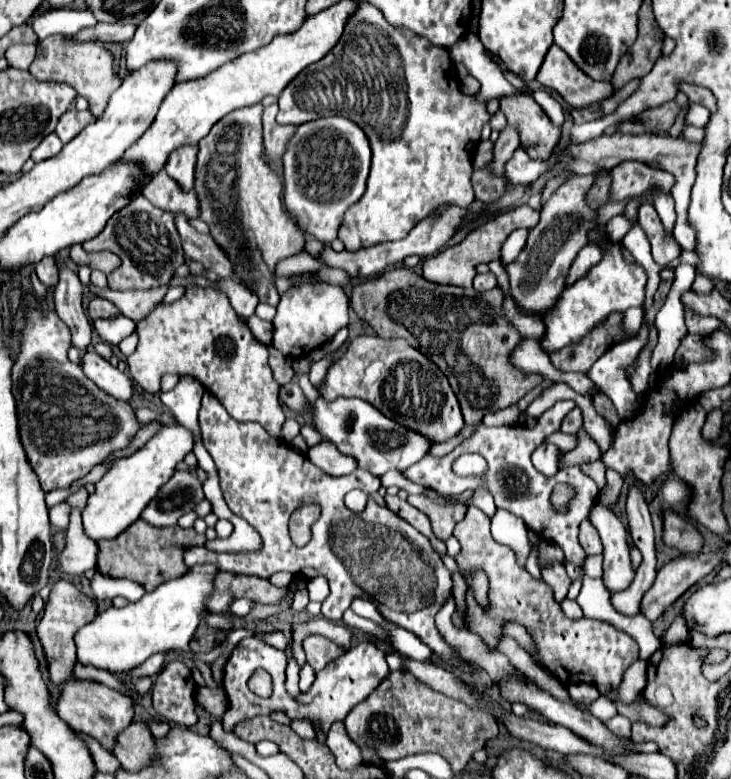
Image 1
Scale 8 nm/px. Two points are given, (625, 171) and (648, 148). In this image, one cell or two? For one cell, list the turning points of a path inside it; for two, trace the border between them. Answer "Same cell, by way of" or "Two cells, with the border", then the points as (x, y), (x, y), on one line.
Two cells, with the border (611, 171), (620, 162), (640, 160), (640, 162), (646, 162), (646, 164), (654, 168), (666, 169), (676, 177)

